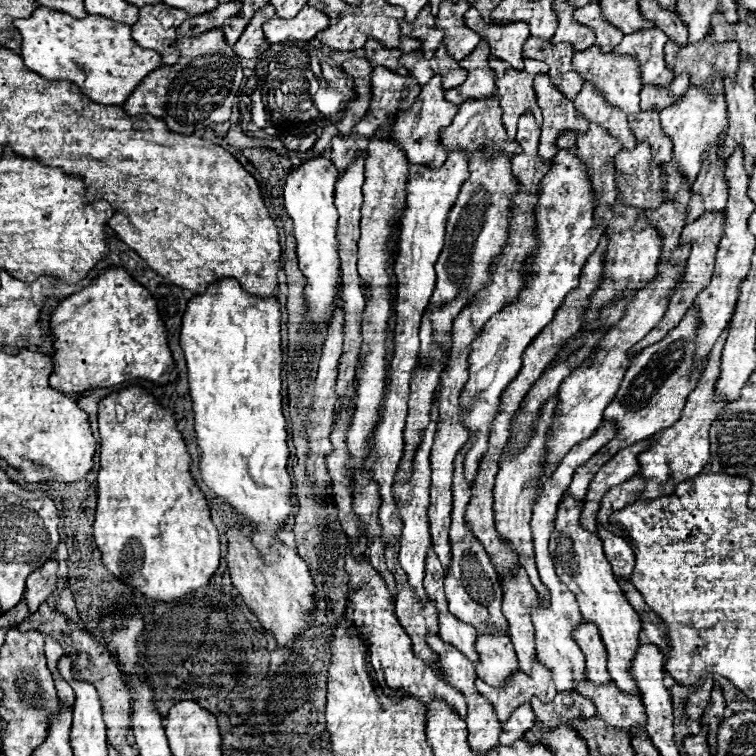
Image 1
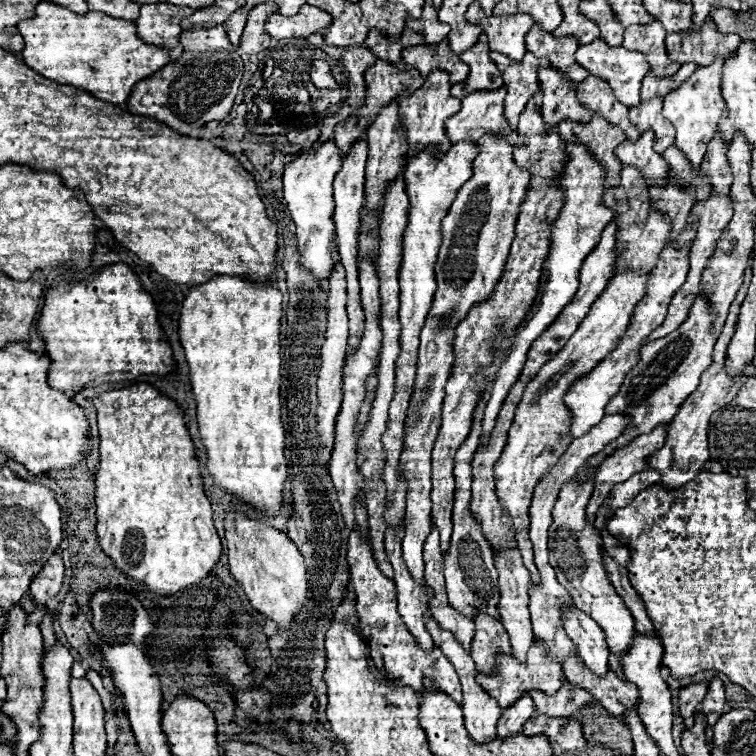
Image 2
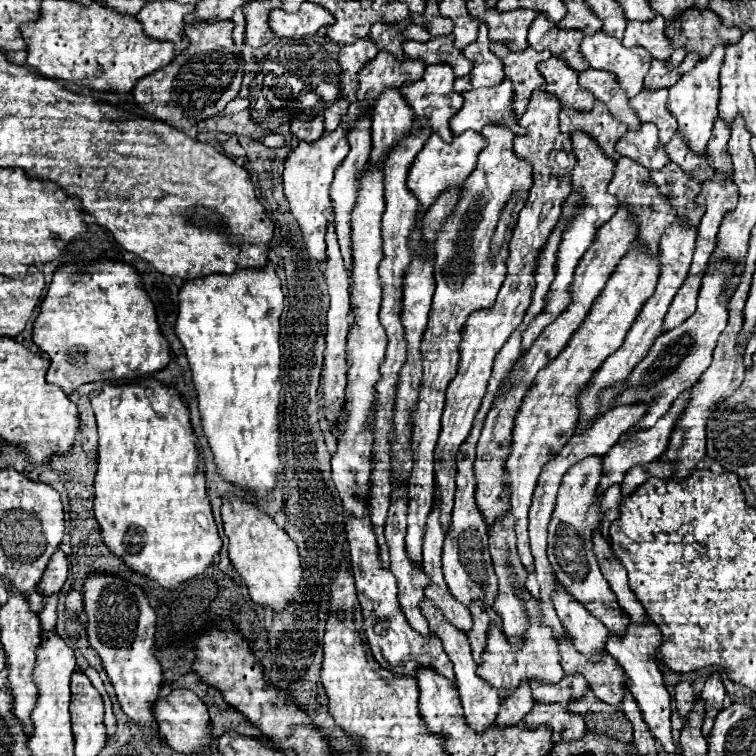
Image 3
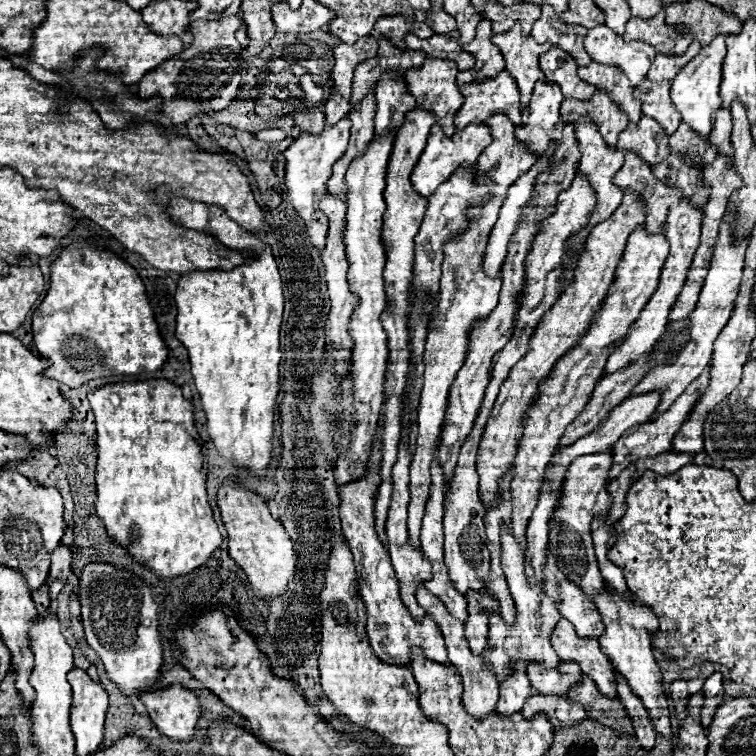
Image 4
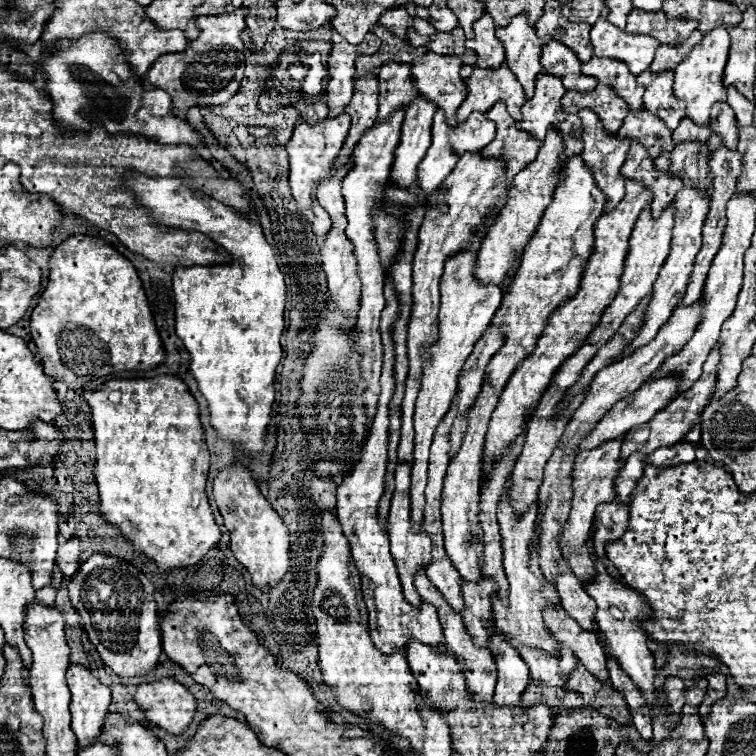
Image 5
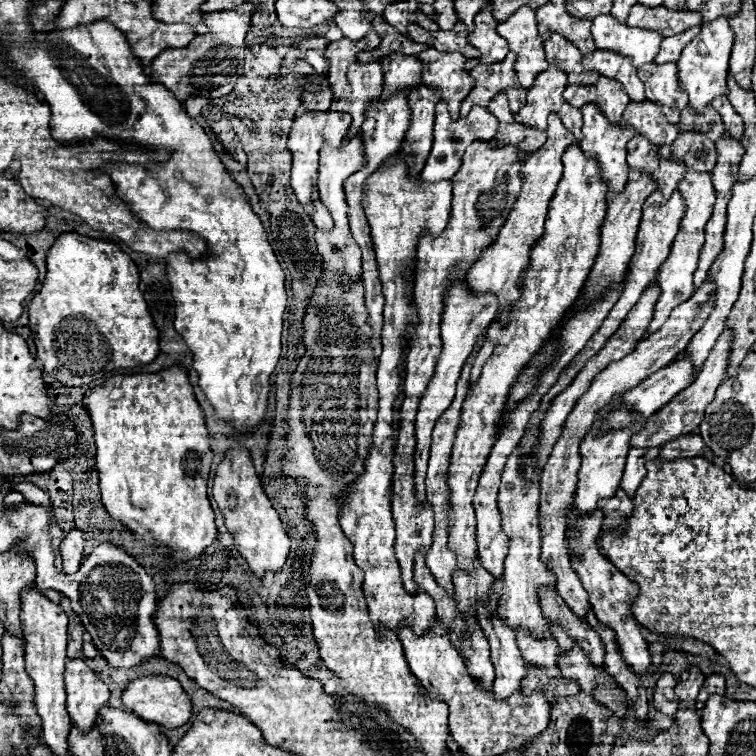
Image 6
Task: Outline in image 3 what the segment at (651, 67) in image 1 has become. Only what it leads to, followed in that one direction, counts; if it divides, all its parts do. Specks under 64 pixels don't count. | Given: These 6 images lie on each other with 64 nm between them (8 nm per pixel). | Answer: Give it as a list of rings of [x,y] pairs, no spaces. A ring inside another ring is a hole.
[[[660,14],[650,22],[628,22],[622,44],[624,46],[642,46],[652,54],[652,58],[668,60],[670,68],[676,68],[680,64],[680,60],[684,60],[684,56],[686,56],[684,46],[674,48],[672,42],[666,38],[664,16],[660,16]]]

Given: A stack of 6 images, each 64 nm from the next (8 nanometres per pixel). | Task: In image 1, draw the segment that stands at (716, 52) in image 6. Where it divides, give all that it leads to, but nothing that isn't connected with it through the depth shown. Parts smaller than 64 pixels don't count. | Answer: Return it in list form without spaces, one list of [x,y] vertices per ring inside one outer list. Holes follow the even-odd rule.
[[[716,76],[708,90],[704,90],[696,84],[690,84],[686,94],[678,102],[666,106],[660,112],[660,120],[662,120],[664,132],[674,142],[674,156],[676,156],[676,162],[680,164],[680,170],[686,174],[688,182],[694,182],[694,178],[698,176],[698,170],[706,158],[706,152],[710,150],[710,146],[718,144],[718,140],[720,140],[718,136],[726,126],[726,102],[724,102],[722,80]]]

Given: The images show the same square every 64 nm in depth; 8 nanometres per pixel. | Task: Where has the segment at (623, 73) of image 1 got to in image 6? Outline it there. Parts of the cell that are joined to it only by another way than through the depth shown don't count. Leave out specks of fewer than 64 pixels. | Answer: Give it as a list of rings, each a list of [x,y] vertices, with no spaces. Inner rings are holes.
[[[600,14],[594,18],[592,36],[598,50],[626,54],[634,60],[634,66],[652,62],[662,42],[662,34],[656,30],[616,22],[616,18],[610,18],[610,14]]]

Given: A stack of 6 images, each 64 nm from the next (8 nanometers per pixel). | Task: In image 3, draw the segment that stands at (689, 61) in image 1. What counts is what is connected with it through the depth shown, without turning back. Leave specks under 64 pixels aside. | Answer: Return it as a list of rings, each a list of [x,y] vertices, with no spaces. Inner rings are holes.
[[[690,8],[678,16],[682,36],[686,36],[686,50],[696,50],[702,58],[710,54],[716,44],[732,44],[742,36],[740,28],[728,28],[710,8]]]

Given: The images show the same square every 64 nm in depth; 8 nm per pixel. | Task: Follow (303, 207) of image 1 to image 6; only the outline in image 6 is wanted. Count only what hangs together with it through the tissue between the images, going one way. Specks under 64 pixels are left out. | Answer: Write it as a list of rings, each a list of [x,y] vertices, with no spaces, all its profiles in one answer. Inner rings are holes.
[[[332,110],[304,112],[300,116],[294,116],[294,120],[292,120],[292,128],[290,128],[290,136],[288,136],[288,150],[294,156],[290,184],[294,188],[298,202],[304,206],[304,210],[310,214],[316,228],[320,228],[320,230],[332,228],[332,216],[330,216],[330,210],[320,200],[318,186],[316,186],[316,182],[318,182],[318,154],[320,154],[320,148],[324,142],[328,142],[330,146],[338,146],[346,138],[348,126],[350,126],[350,114],[332,112]]]

